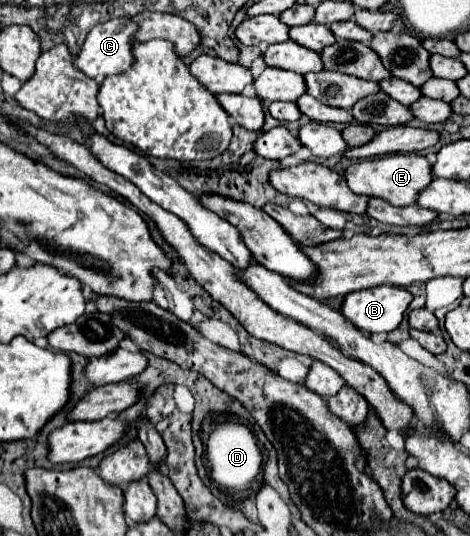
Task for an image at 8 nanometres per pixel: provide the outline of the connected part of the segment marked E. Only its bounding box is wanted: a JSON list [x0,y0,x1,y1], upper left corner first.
[346,153,432,207]

